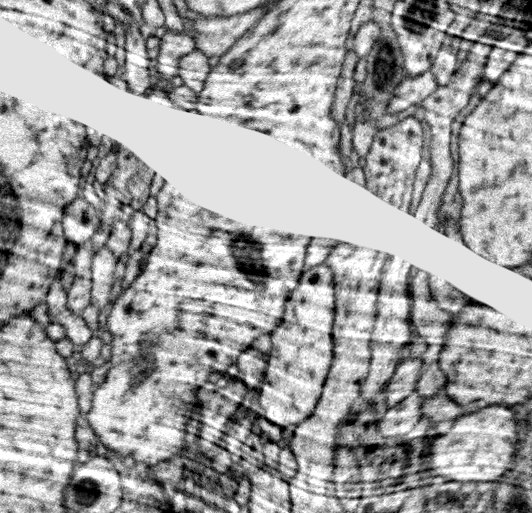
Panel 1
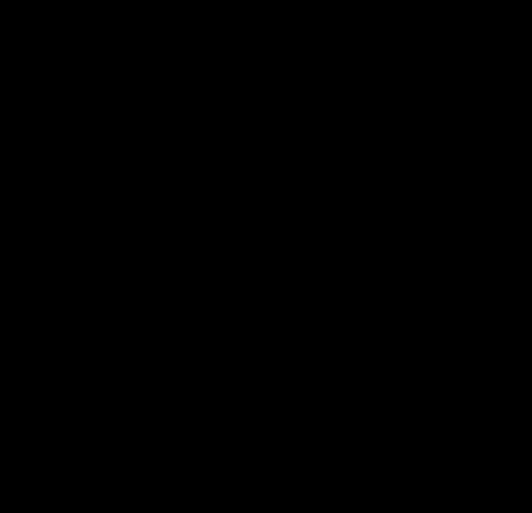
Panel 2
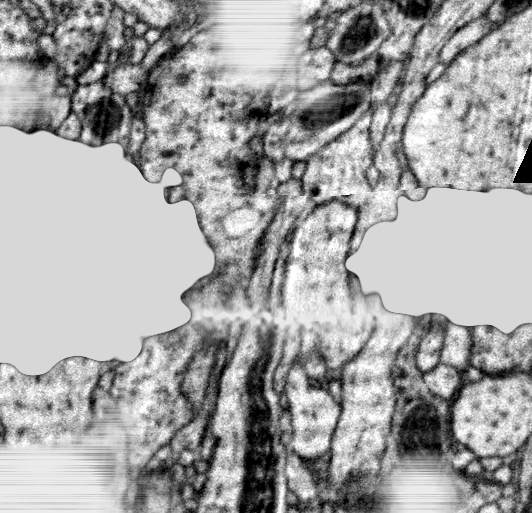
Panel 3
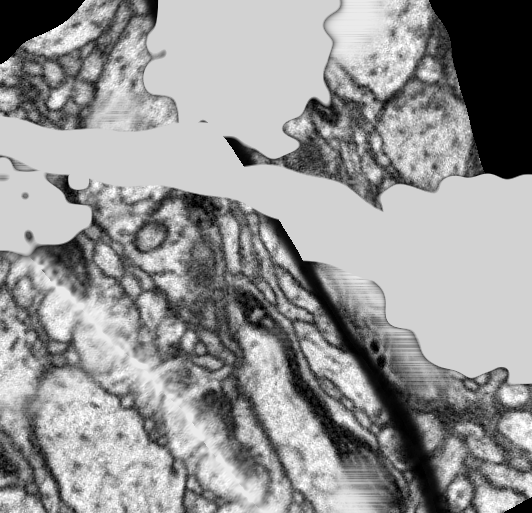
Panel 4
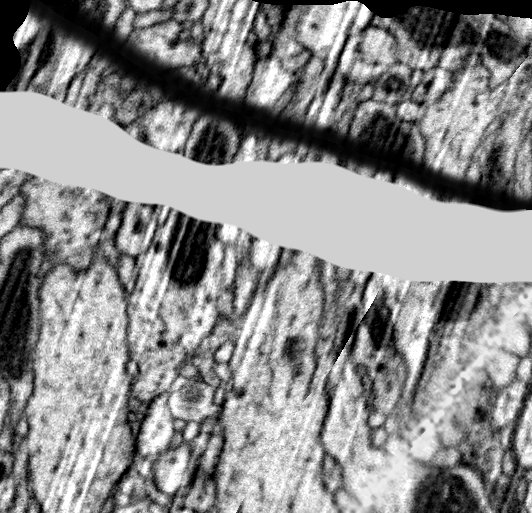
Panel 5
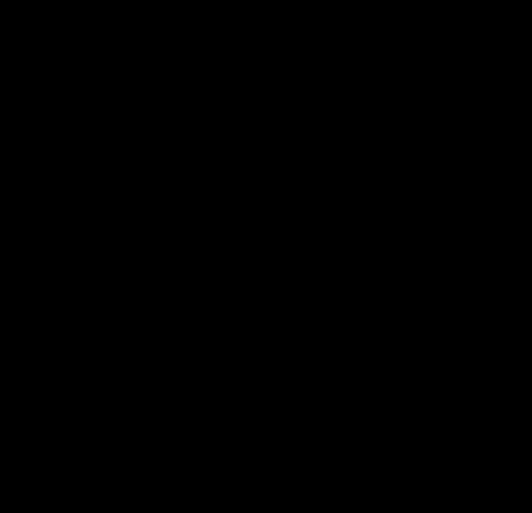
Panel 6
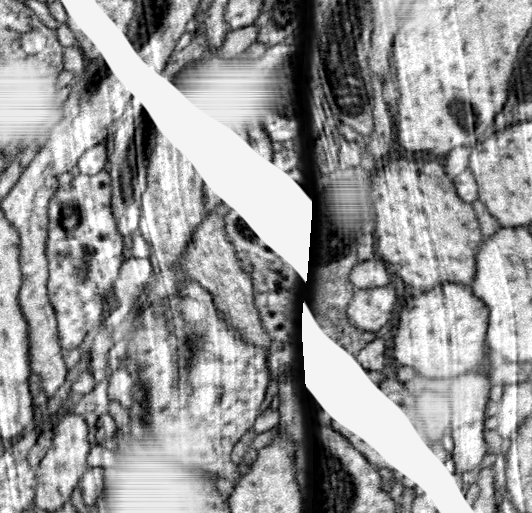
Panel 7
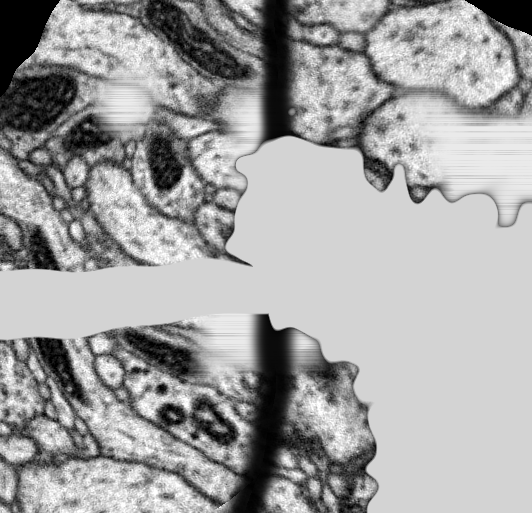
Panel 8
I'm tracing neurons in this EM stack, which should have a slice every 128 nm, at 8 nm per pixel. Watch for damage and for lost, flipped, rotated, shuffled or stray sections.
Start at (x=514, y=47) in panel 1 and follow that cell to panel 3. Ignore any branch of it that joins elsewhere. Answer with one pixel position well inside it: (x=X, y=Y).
(x=466, y=37)

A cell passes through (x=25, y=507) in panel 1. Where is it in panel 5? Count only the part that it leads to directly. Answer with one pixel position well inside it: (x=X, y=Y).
(x=79, y=446)

